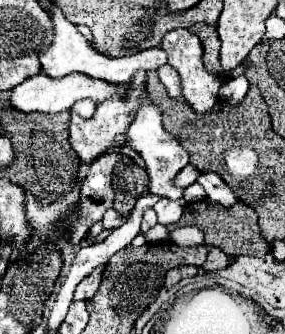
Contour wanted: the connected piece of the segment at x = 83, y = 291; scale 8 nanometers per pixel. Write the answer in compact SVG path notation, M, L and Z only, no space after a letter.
M105 266L97 268L91 276L87 276L75 290L75 300L87 300L89 296L93 296L93 292L97 292L99 288L99 280L101 280L101 272L103 272Z

